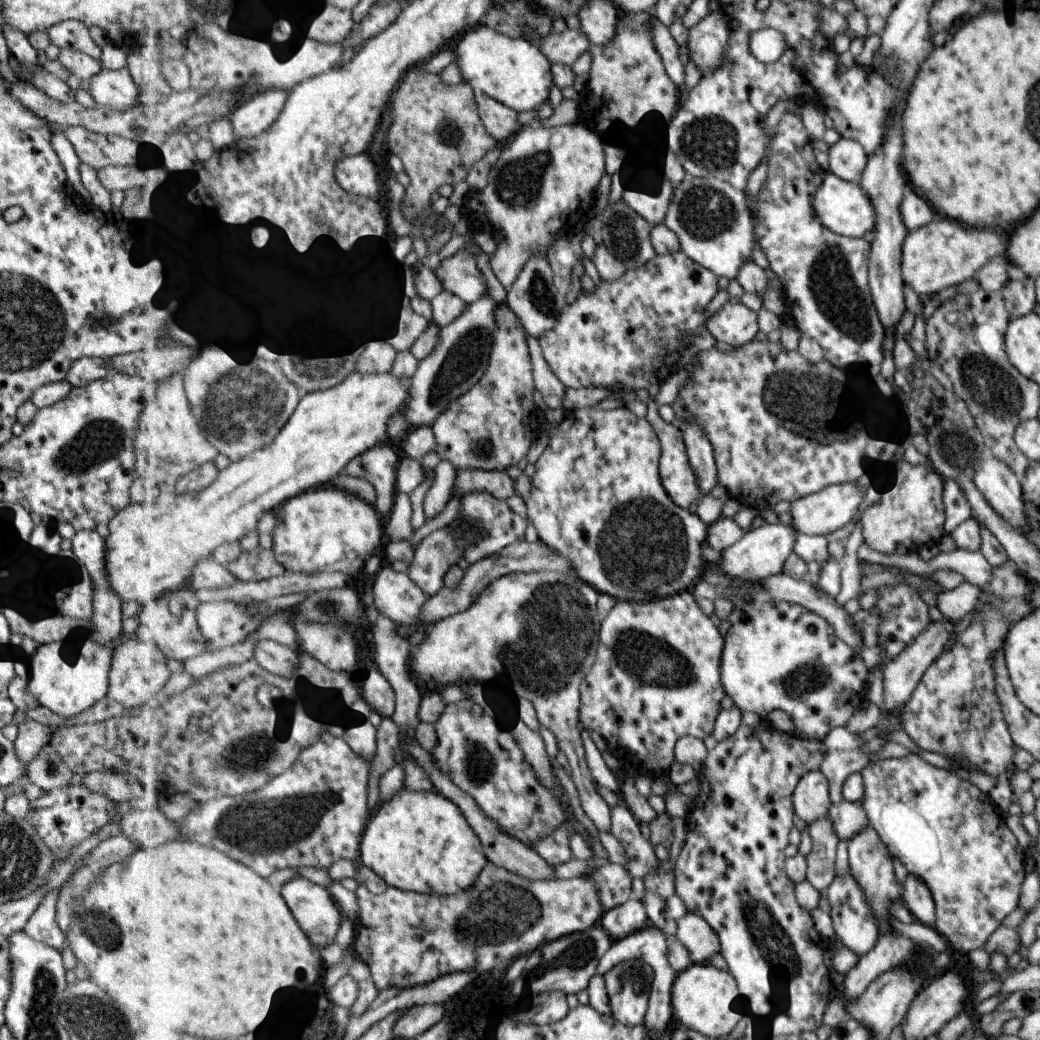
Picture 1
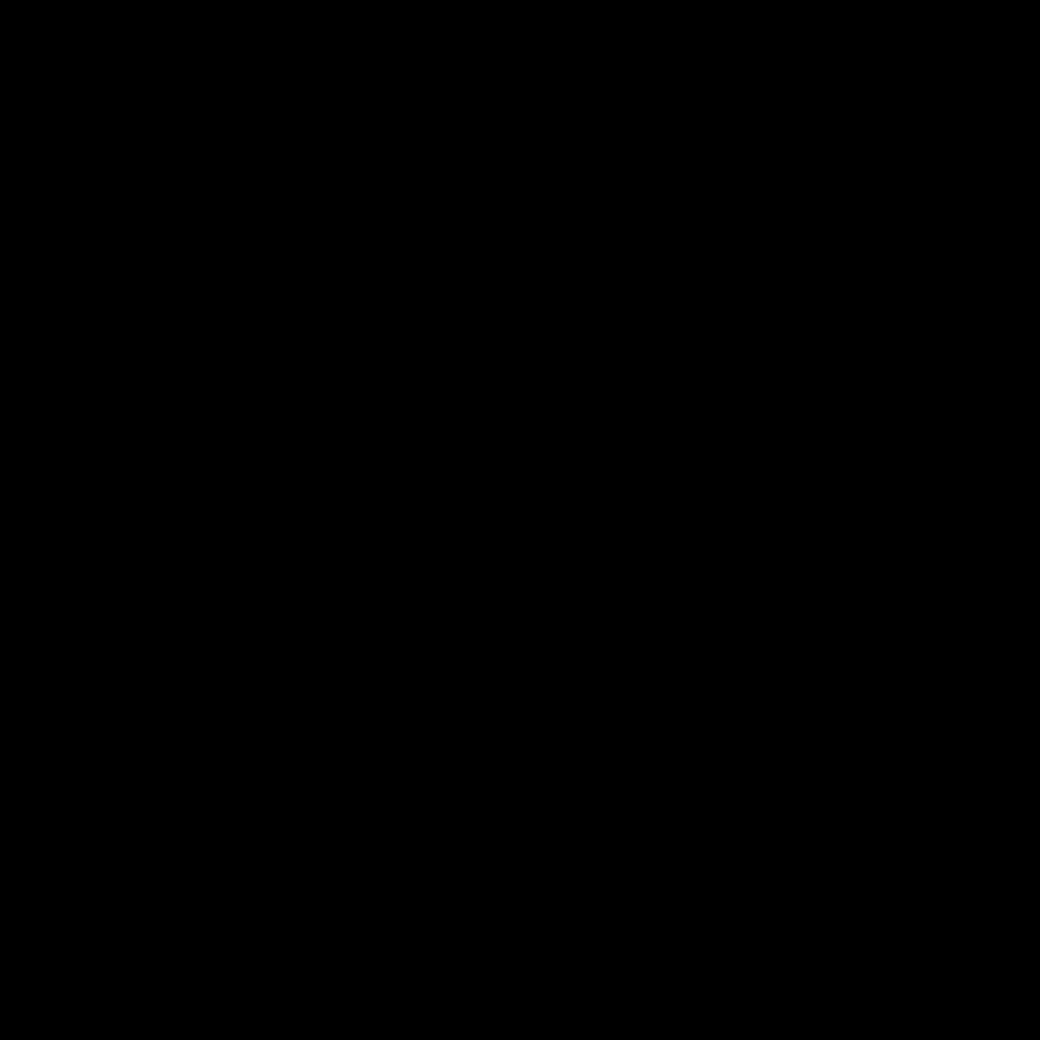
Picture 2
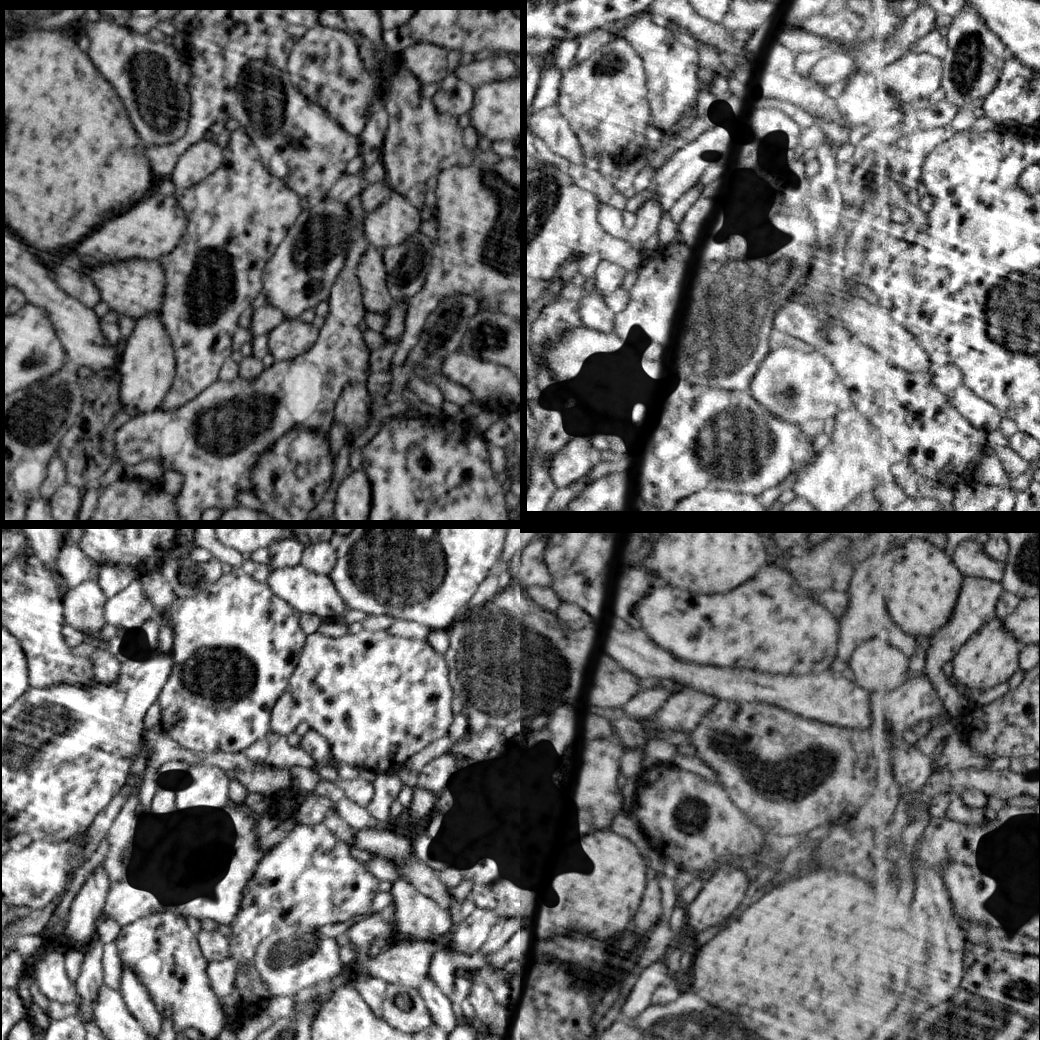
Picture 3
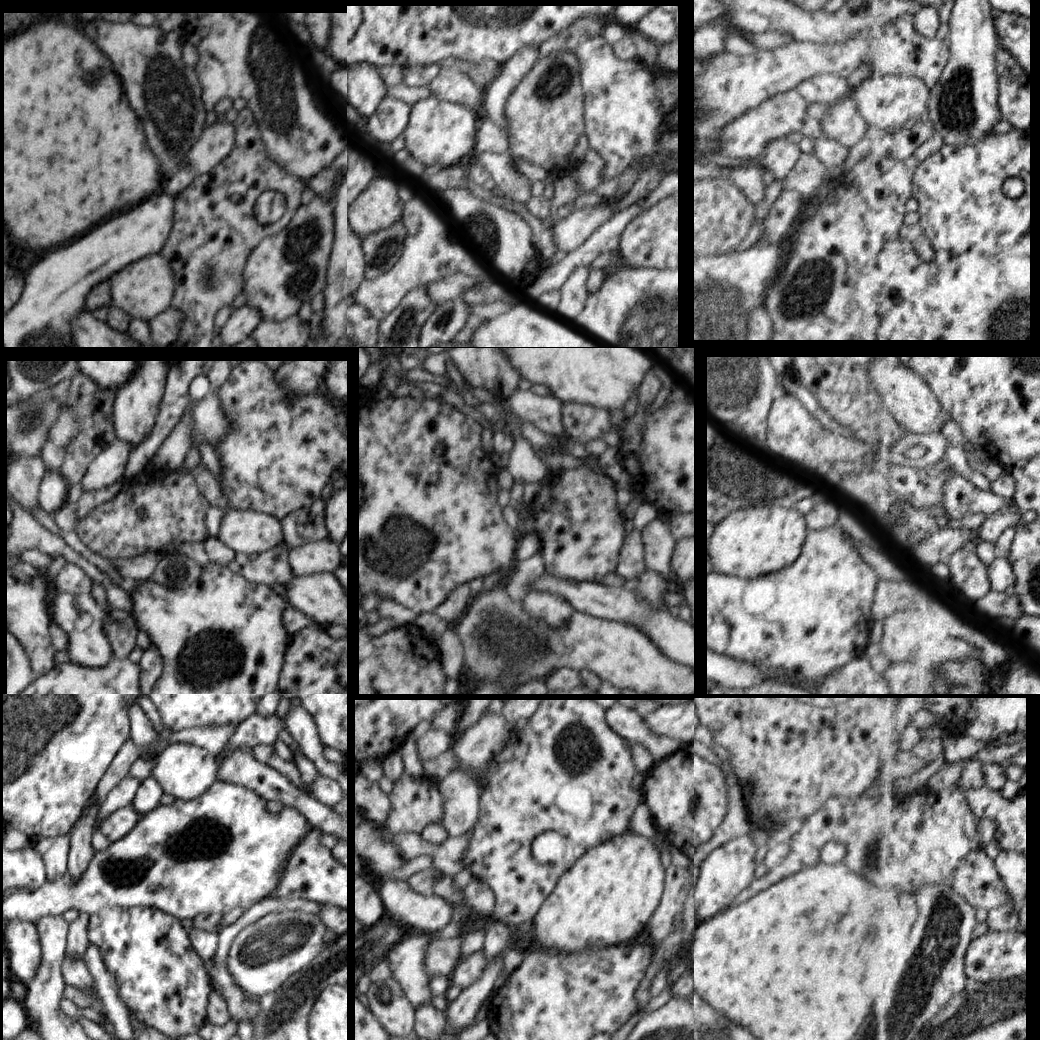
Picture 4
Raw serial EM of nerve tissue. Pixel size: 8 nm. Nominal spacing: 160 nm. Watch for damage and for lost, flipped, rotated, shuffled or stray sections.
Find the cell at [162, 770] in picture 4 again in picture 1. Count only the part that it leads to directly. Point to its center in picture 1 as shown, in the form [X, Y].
[811, 801]

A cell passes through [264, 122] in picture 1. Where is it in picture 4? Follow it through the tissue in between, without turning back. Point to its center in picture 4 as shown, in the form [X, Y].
[778, 156]

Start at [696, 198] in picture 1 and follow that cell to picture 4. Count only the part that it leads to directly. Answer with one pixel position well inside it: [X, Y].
[281, 272]

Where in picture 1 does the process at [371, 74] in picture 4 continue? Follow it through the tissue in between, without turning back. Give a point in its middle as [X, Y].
[599, 20]

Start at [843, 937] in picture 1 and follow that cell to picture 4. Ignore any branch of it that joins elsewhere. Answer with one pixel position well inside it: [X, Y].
[159, 976]

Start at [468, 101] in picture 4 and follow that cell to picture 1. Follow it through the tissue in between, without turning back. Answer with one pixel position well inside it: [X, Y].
[566, 49]

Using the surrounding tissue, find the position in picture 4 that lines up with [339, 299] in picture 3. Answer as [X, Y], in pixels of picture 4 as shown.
[343, 287]

